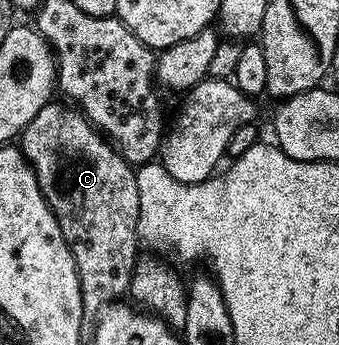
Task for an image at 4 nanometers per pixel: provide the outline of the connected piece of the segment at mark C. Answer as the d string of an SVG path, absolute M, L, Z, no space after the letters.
M49 101L18 136L18 146L34 169L38 185L62 229L62 237L74 257L80 274L80 292L84 322L92 325L105 307L129 294L132 274L138 258L138 181L133 164L123 158L115 146L88 122L84 112L67 102Z

